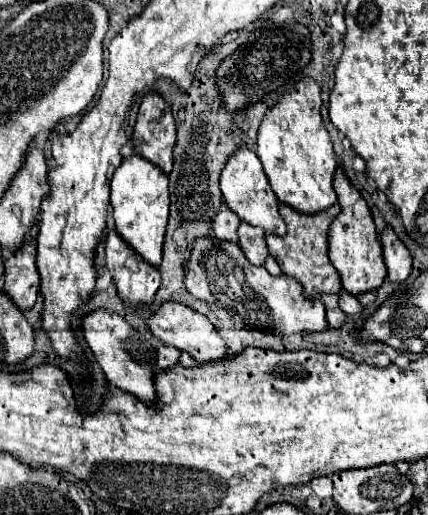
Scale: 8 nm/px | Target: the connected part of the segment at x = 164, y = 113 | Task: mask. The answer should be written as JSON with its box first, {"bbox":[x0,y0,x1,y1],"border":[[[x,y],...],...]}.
{"bbox":[132,94,176,172],"border":[[[146,94],[142,98],[132,142],[140,156],[160,166],[164,172],[172,170],[176,126],[170,114],[170,104],[160,94]]]}

